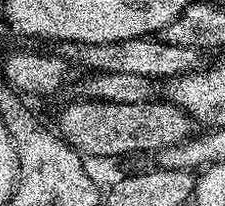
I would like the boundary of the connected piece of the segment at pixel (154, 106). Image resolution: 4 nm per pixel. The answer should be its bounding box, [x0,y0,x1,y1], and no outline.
[55,98,194,159]

